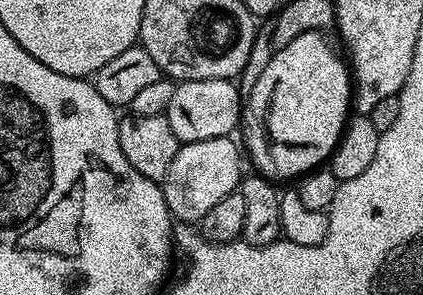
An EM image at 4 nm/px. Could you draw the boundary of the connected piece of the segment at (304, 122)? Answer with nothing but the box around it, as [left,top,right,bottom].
[243,31,351,182]

